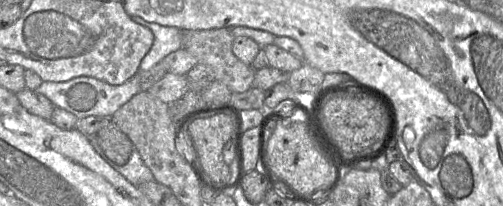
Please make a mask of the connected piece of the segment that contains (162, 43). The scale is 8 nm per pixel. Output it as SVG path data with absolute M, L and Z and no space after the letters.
M138 16L130 17L135 23L150 29L154 35L152 47L140 63L140 71L149 70L168 54L182 48L183 31L178 28L166 27L157 23L147 22Z

